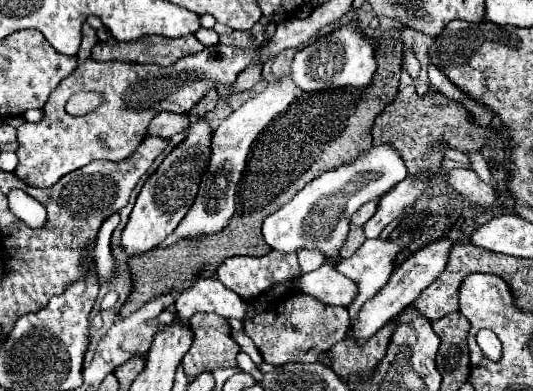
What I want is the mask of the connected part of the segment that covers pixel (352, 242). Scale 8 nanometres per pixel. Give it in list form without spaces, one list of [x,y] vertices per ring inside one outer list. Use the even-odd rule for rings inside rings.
[[[351,223],[351,231],[349,231],[349,237],[347,237],[347,243],[345,243],[345,247],[341,249],[341,257],[351,257],[361,245],[363,245],[363,241],[365,241],[365,235],[363,235],[363,227],[357,227],[357,225],[353,225]]]

